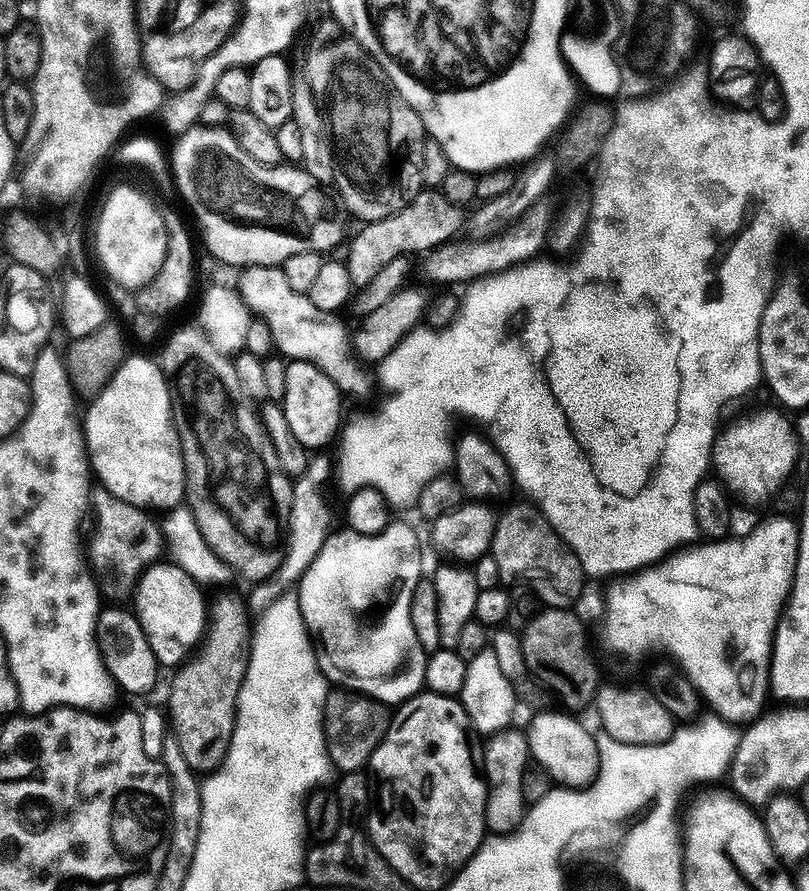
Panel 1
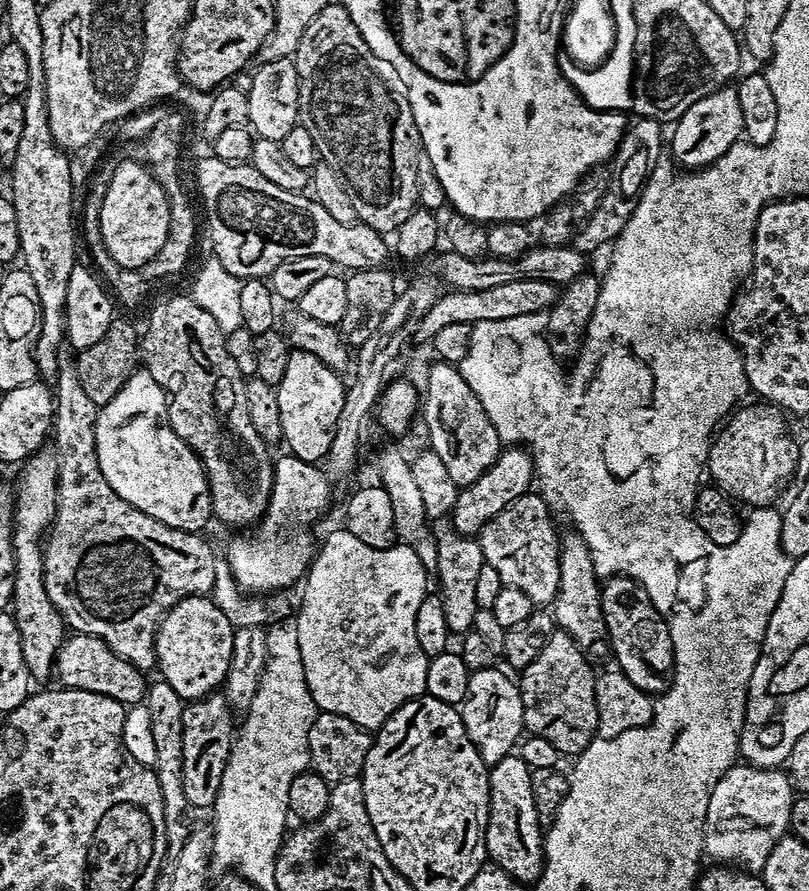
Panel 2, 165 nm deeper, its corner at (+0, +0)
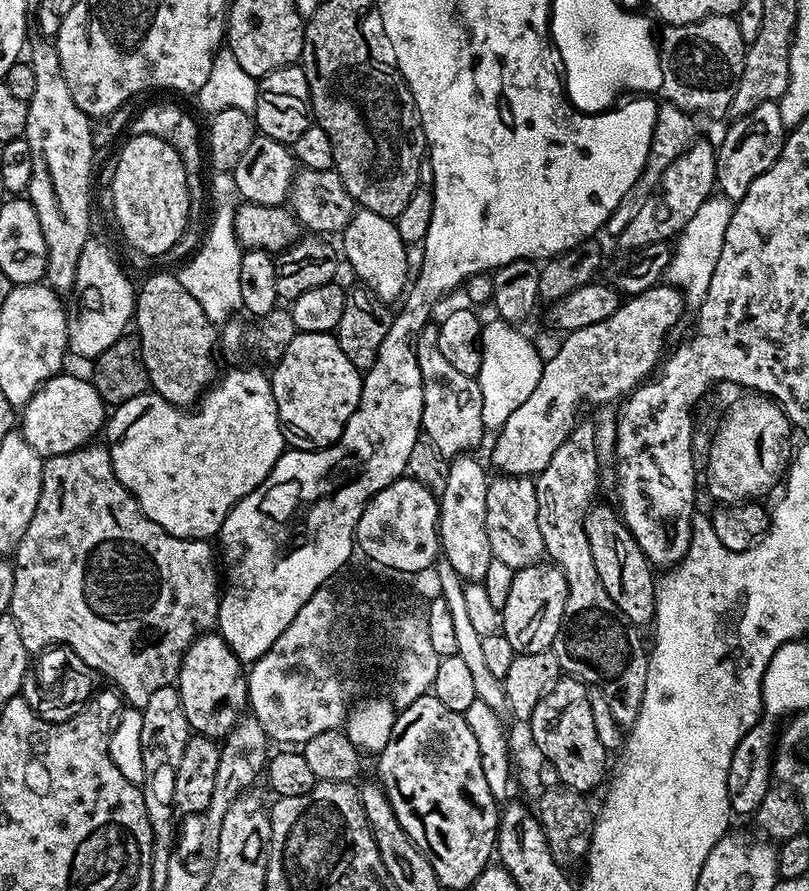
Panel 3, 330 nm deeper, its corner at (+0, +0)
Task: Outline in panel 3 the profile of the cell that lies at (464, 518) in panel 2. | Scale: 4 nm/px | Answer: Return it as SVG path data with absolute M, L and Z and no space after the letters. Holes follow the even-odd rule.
M661 282L636 296L628 296L610 318L567 333L560 349L543 361L538 386L530 390L530 398L504 419L495 433L496 441L492 444L495 471L505 476L535 477L546 470L550 458L554 458L554 450L574 430L581 415L580 404L619 401L649 379L650 372L661 361L660 351L668 331L679 322L684 311L683 292Z

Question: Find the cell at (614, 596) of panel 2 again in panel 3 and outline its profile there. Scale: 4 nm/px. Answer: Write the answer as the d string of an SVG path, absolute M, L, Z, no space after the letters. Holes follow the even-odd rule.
M593 503L588 509L588 517L584 520L586 526L586 536L590 538L590 554L594 554L594 566L598 569L598 578L602 578L602 586L606 586L606 594L614 598L614 606L622 610L624 617L630 623L637 626L643 624L651 625L656 615L656 589L658 587L657 577L652 577L654 573L653 565L642 554L638 542L630 534L630 530L624 525L624 517L620 515L615 507L608 504Z

